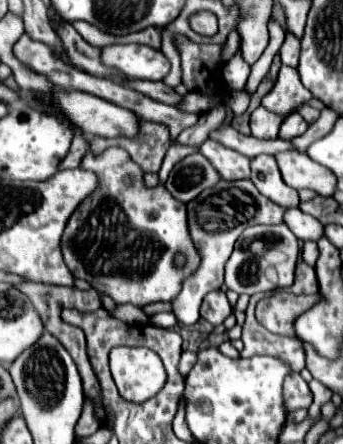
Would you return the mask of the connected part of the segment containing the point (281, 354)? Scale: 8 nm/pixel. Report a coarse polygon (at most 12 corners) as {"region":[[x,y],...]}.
{"region":[[251,295],[241,341],[241,357],[273,355],[305,367],[305,349],[297,337],[275,335],[255,319],[263,295]]}

